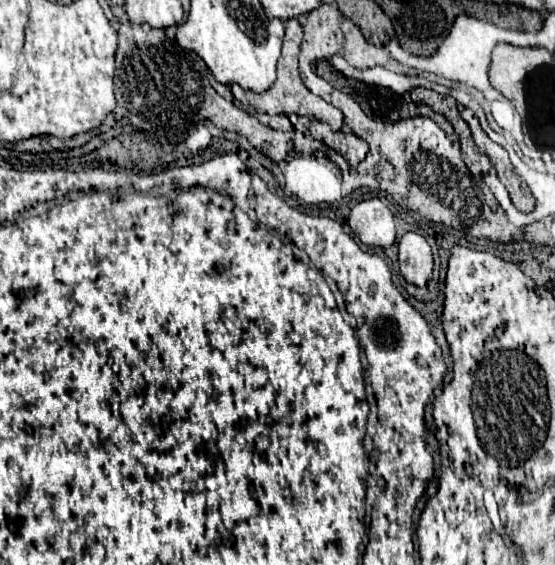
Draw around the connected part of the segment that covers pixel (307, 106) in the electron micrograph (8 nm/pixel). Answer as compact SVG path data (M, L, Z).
M298 18L294 20L288 20L286 22L286 36L284 36L284 46L282 46L282 56L280 56L277 69L276 69L276 82L262 94L256 94L252 90L244 90L240 88L238 84L232 84L232 94L236 100L240 100L244 106L250 106L254 108L256 112L264 112L264 114L270 114L270 116L276 116L276 114L298 114L298 116L308 116L308 118L316 118L320 122L326 122L330 124L330 128L334 132L342 130L344 126L344 116L338 108L334 108L332 104L328 104L326 100L322 100L320 96L312 94L304 82L300 80L300 72L298 72L298 54L300 54L300 44L302 44L302 24Z

